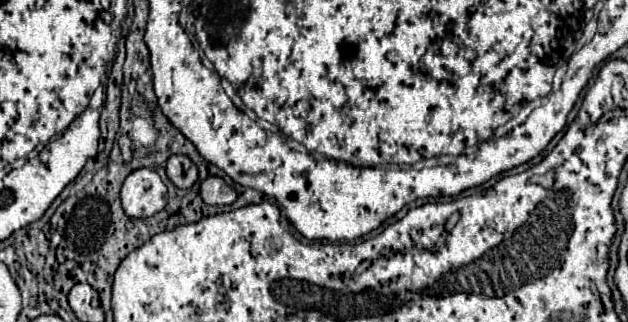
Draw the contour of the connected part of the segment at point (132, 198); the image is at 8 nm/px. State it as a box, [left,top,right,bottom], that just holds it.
[121,167,167,217]

